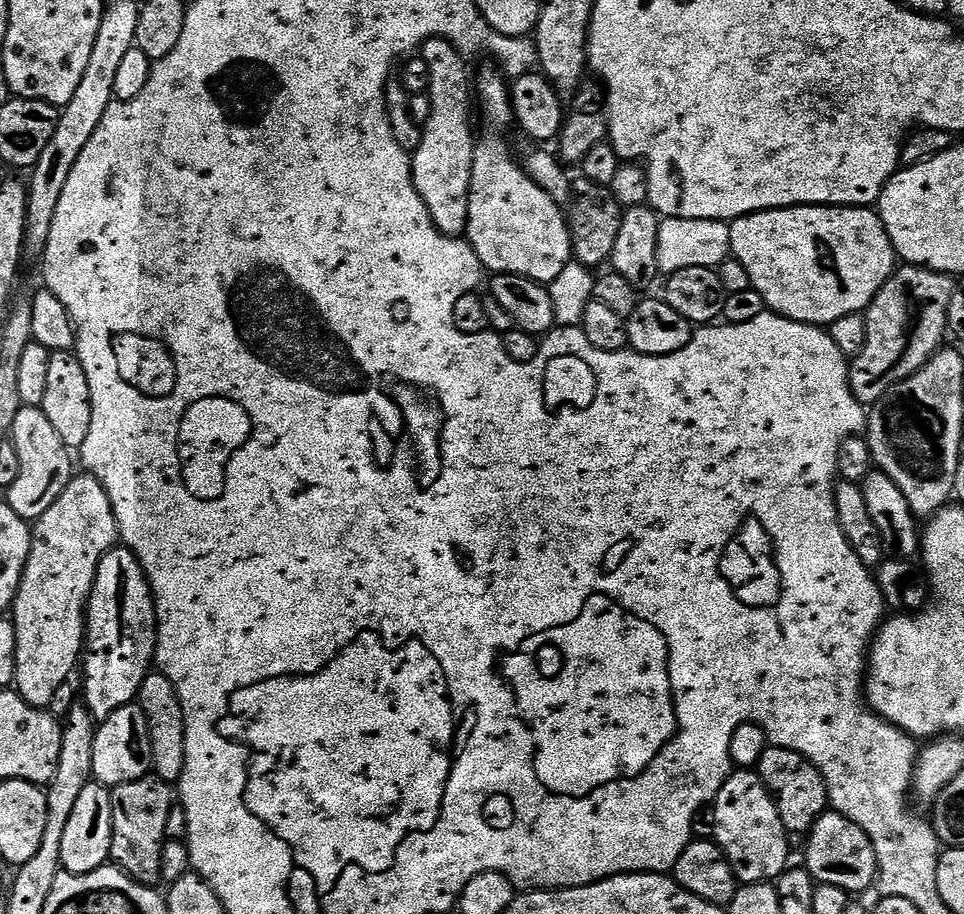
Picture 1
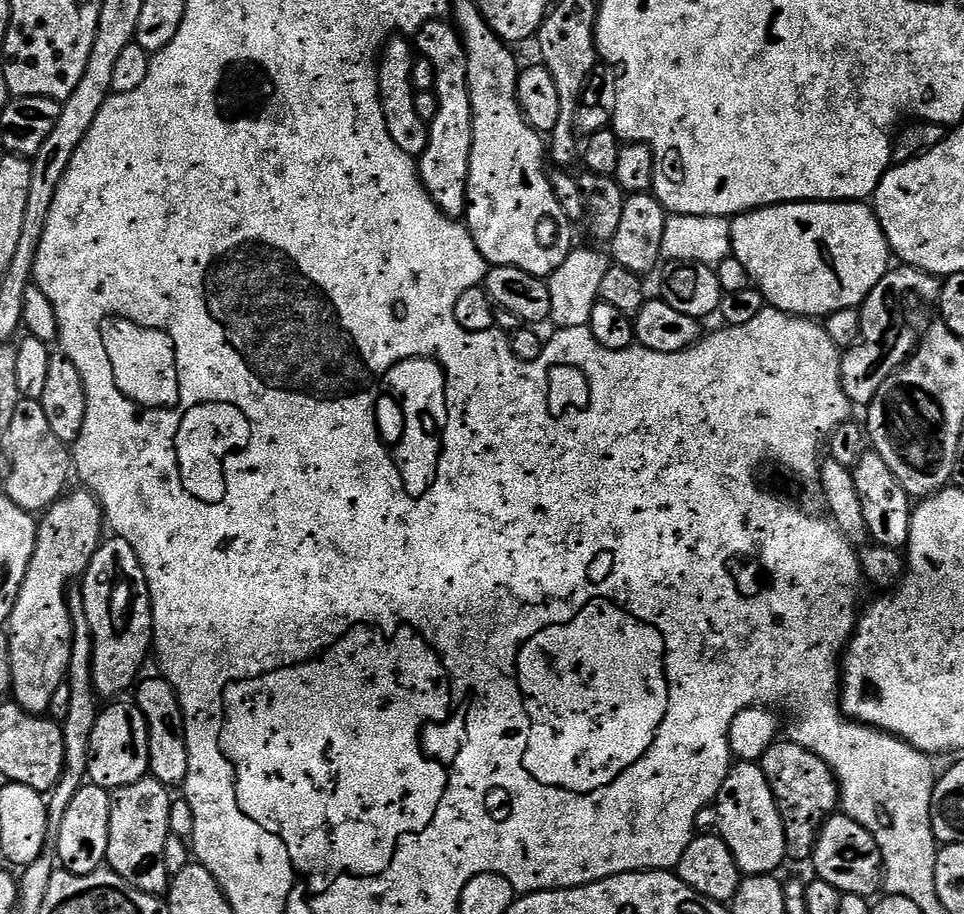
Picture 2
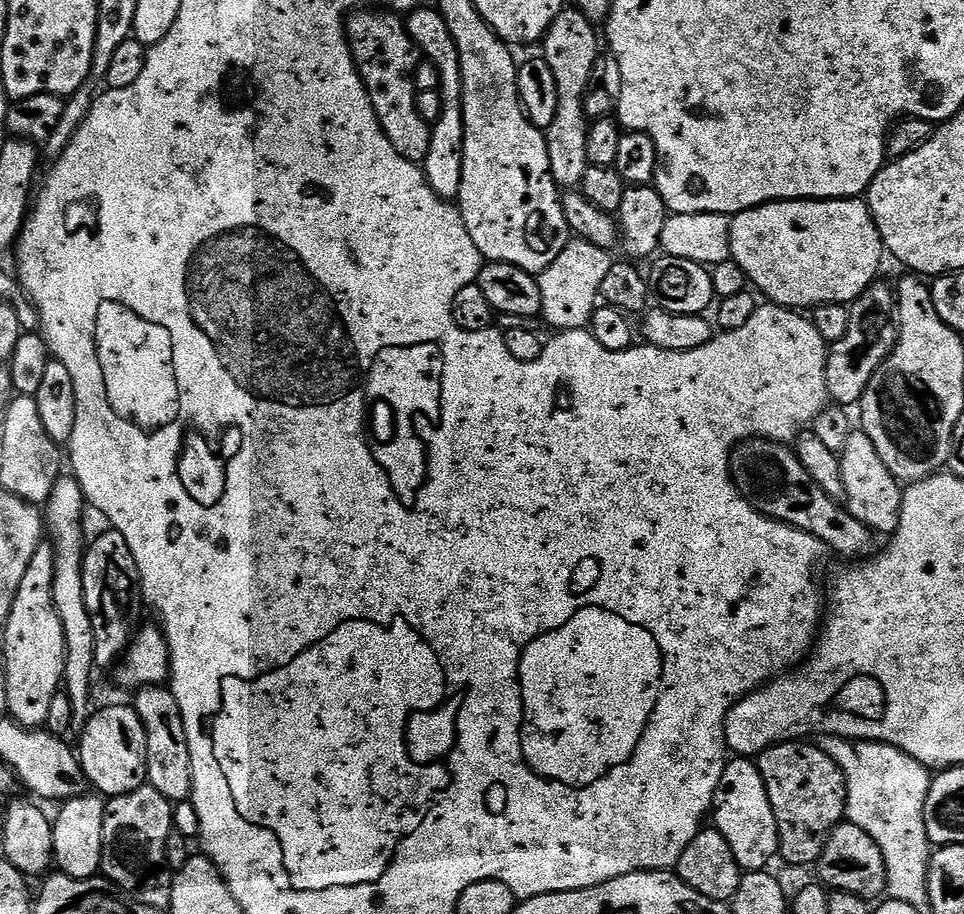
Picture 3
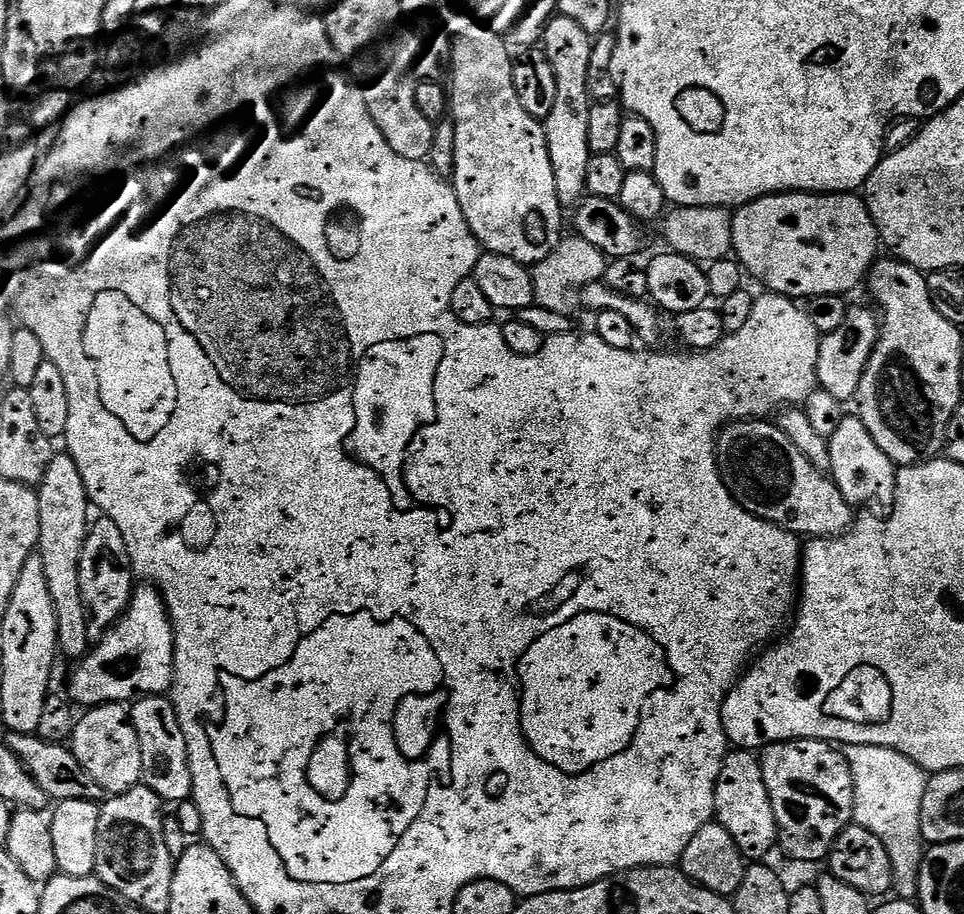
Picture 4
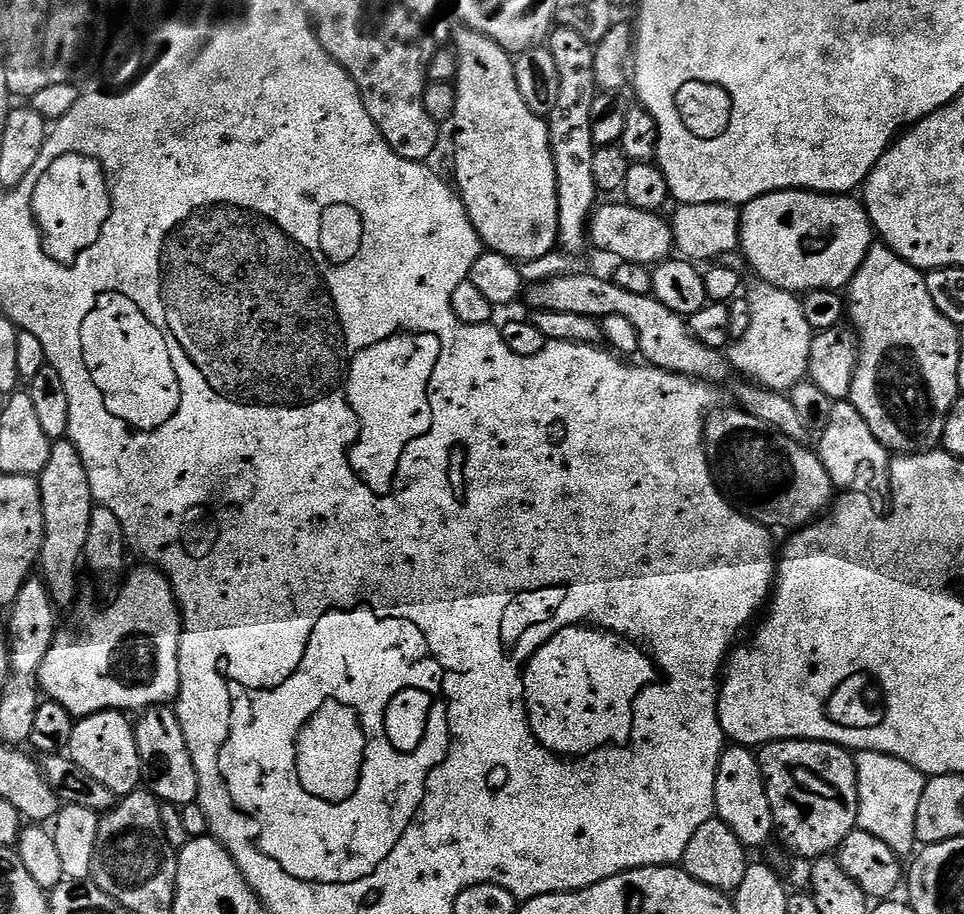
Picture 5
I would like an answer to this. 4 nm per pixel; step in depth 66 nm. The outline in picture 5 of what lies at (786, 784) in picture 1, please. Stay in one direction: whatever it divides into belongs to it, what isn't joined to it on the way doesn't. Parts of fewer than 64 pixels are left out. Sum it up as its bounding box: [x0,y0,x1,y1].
[758,740,858,862]

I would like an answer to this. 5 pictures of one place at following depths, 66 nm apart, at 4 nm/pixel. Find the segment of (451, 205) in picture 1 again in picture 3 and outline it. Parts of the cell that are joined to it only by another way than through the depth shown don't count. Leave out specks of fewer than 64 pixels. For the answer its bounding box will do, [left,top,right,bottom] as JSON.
[406,6,464,201]

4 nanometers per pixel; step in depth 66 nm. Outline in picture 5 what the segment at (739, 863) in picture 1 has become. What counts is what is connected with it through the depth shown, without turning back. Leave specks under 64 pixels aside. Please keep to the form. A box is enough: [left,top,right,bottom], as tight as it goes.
[714,746,774,850]

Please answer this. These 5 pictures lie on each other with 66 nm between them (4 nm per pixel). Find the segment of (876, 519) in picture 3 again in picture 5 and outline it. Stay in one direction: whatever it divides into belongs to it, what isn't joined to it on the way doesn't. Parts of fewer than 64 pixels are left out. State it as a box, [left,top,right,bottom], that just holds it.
[818,402,890,498]

